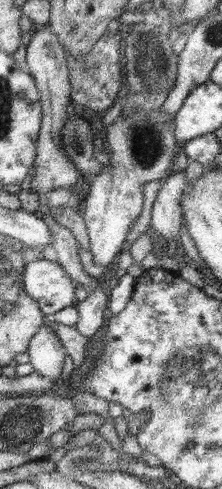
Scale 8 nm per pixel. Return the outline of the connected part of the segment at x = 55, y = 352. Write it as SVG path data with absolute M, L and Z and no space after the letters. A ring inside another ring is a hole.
M44 324L32 339L27 353L34 371L52 379L58 387L66 352L59 338L55 336L55 332L47 324Z

